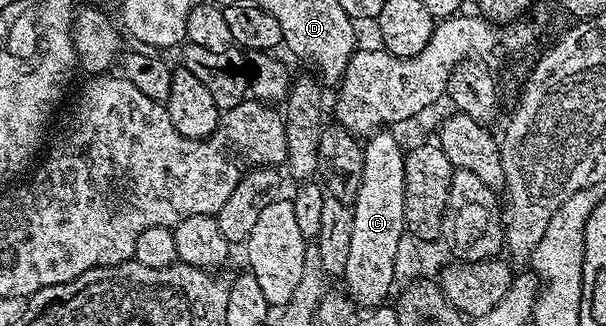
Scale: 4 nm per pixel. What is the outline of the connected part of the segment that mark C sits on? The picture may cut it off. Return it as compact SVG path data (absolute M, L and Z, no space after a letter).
M380 130L363 144L365 170L361 174L361 190L357 190L351 209L353 239L349 241L349 259L341 277L342 283L347 283L346 295L356 305L364 304L362 307L367 310L382 305L391 287L396 287L397 242L405 234L405 148L391 132L394 131Z

